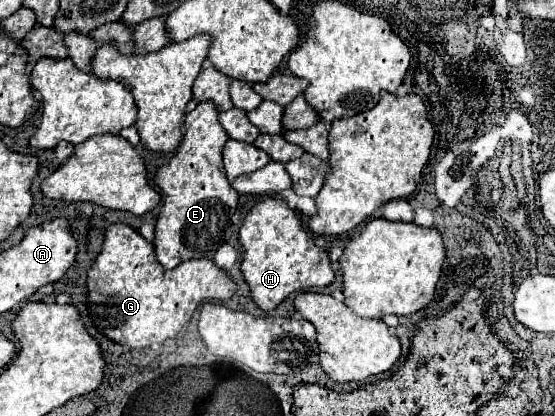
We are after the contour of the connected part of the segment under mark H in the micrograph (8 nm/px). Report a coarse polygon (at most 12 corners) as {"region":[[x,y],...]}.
{"region":[[277,197],[239,229],[261,311],[335,279],[327,251]]}

